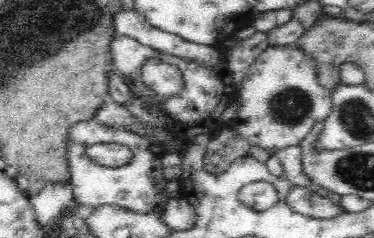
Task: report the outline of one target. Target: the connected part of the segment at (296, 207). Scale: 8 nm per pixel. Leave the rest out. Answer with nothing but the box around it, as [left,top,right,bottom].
[285,185,341,221]

